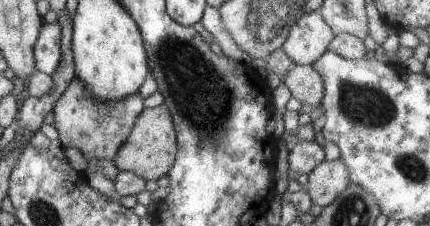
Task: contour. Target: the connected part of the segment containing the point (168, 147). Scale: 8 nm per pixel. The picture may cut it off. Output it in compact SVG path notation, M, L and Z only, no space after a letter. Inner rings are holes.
M165 104L153 108L145 108L135 120L125 143L114 157L114 164L119 172L133 172L145 181L157 181L163 175L168 175L173 165L177 151L176 131L174 121Z

